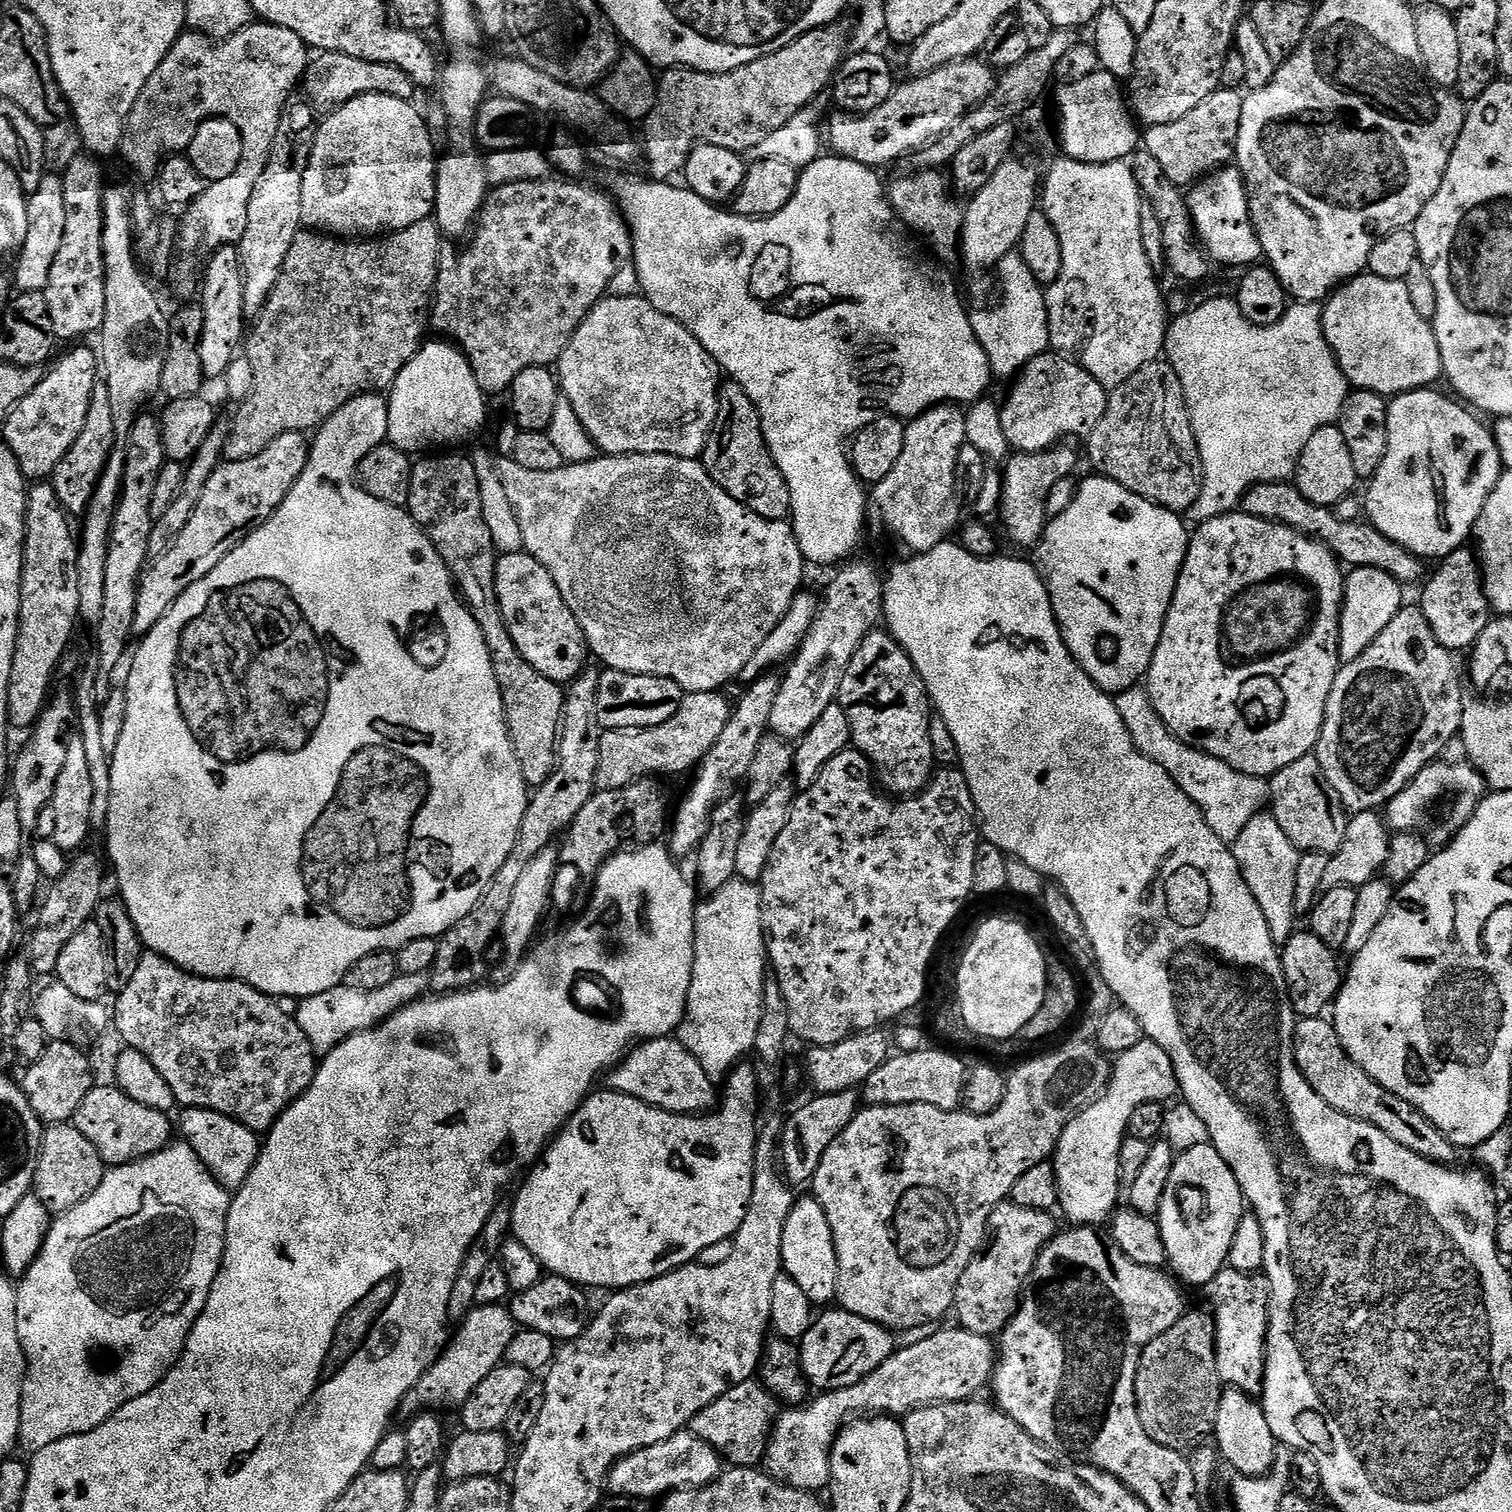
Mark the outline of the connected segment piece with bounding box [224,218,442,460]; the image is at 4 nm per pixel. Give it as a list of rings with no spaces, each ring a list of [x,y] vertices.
[[[429,218],[422,222],[414,222],[401,232],[389,232],[379,238],[368,238],[363,242],[353,242],[348,238],[337,238],[327,234],[321,234],[315,230],[302,230],[294,238],[290,246],[290,254],[286,254],[286,262],[282,262],[282,274],[278,274],[278,282],[261,310],[259,316],[255,317],[253,326],[250,328],[250,343],[246,348],[246,359],[254,370],[254,386],[252,393],[239,405],[236,412],[236,421],[231,421],[228,444],[224,447],[224,455],[228,460],[245,460],[254,454],[262,454],[282,434],[291,432],[311,433],[319,429],[320,425],[326,423],[332,415],[346,402],[350,402],[356,396],[363,396],[373,390],[391,389],[398,374],[418,354],[425,343],[424,335],[430,332],[430,313],[432,311],[432,297],[436,294],[436,275],[440,269],[440,250],[442,247],[442,233],[435,219]]]

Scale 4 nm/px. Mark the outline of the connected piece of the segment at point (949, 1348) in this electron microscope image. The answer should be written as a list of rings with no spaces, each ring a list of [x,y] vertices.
[[[959,1326],[951,1327],[933,1331],[926,1342],[897,1347],[878,1370],[854,1382],[854,1386],[820,1392],[817,1400],[781,1411],[768,1440],[763,1471],[779,1484],[789,1484],[803,1492],[823,1493],[823,1488],[825,1491],[830,1484],[832,1447],[845,1424],[875,1415],[903,1418],[915,1408],[973,1399],[976,1391],[991,1381],[998,1352],[989,1337],[967,1332]]]

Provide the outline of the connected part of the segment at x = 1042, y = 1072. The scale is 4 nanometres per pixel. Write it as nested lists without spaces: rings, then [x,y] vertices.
[[[1072,1040],[1064,1044],[1060,1052],[1048,1052],[1045,1056],[1036,1056],[1025,1064],[1020,1064],[1007,1077],[1006,1094],[998,1106],[990,1114],[974,1114],[957,1110],[947,1112],[938,1110],[938,1106],[922,1106],[907,1104],[906,1106],[864,1106],[856,1117],[830,1142],[826,1154],[822,1154],[822,1162],[818,1162],[818,1170],[814,1170],[814,1178],[810,1181],[811,1195],[826,1210],[826,1222],[830,1222],[830,1230],[834,1234],[834,1246],[838,1254],[838,1290],[836,1300],[839,1307],[850,1314],[858,1314],[858,1318],[866,1318],[870,1322],[882,1325],[889,1330],[917,1328],[923,1324],[936,1322],[939,1316],[949,1315],[954,1294],[958,1286],[958,1278],[962,1278],[962,1270],[970,1266],[970,1258],[982,1246],[984,1235],[990,1222],[990,1214],[999,1204],[1005,1203],[1014,1190],[1014,1182],[1030,1170],[1030,1166],[1038,1166],[1053,1159],[1058,1142],[1066,1130],[1066,1126],[1080,1111],[1093,1104],[1108,1088],[1112,1077],[1113,1061],[1100,1051],[1100,1045],[1088,1040]]]

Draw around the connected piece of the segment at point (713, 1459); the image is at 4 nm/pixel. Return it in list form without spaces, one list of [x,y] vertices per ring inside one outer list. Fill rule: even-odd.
[[[685,1430],[666,1438],[666,1442],[658,1442],[658,1446],[646,1446],[622,1458],[608,1471],[606,1488],[614,1496],[636,1496],[651,1501],[652,1496],[663,1498],[670,1492],[705,1488],[719,1478],[721,1471],[720,1453],[702,1442],[691,1430]]]

